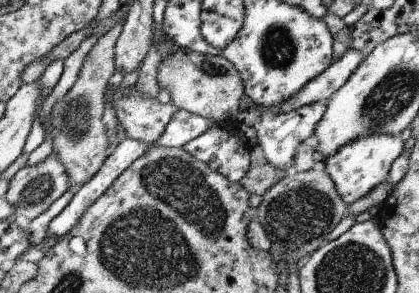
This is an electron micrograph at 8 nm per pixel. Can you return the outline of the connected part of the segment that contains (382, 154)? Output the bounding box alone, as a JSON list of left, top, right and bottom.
[320,133,403,206]

